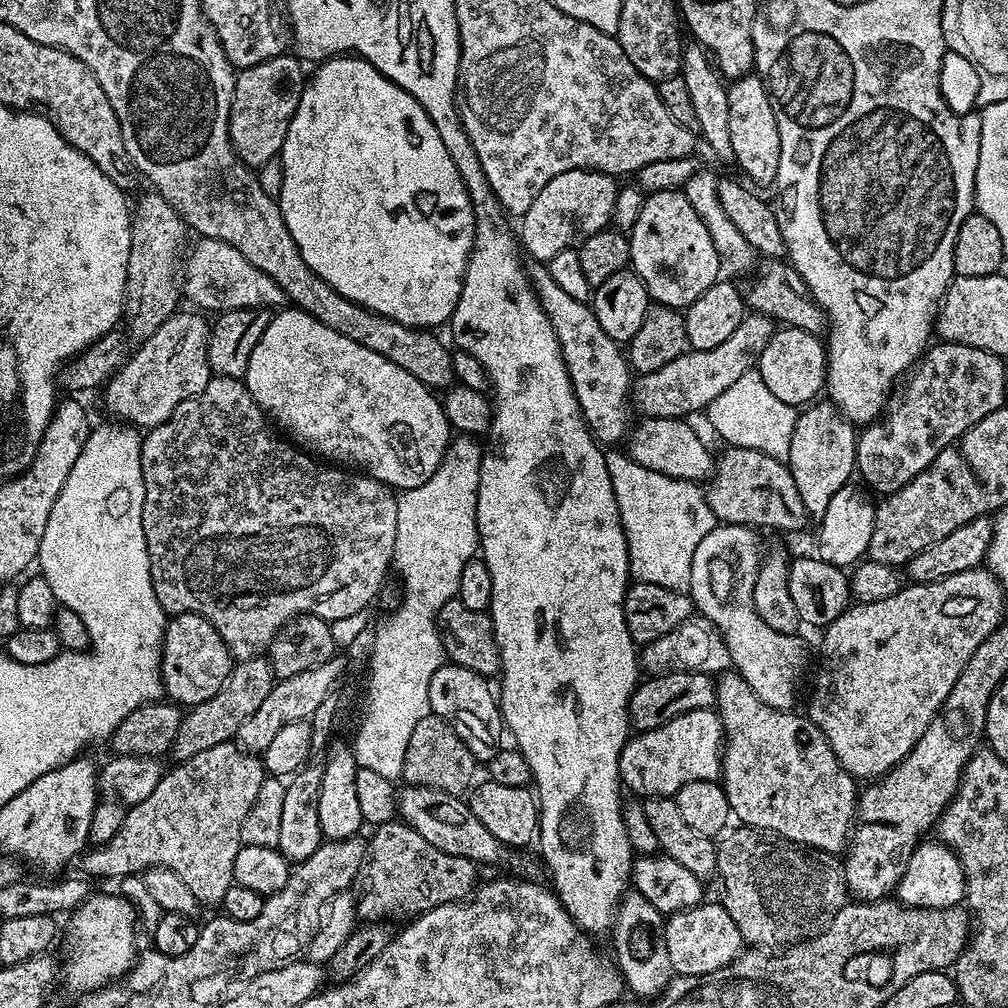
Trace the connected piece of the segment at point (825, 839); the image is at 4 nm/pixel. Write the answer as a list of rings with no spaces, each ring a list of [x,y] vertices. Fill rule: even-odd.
[[[735,670],[719,673],[716,704],[719,705],[720,721],[724,727],[722,787],[731,815],[749,824],[752,827],[749,829],[767,832],[789,844],[805,849],[817,848],[820,852],[843,853],[858,816],[857,781],[840,765],[822,730],[809,727],[808,744],[803,744],[800,741],[800,720],[795,711],[766,706],[766,702],[750,690]]]

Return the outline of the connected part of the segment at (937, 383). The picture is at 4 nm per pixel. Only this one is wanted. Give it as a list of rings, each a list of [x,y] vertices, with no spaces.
[[[947,342],[933,343],[911,369],[907,377],[908,385],[905,386],[900,401],[896,405],[895,403],[891,405],[893,408],[892,413],[891,408],[887,413],[888,420],[887,416],[881,418],[867,425],[857,435],[856,472],[865,480],[863,483],[873,493],[887,494],[898,491],[902,486],[909,484],[915,476],[922,474],[922,470],[929,468],[941,450],[959,440],[963,432],[973,428],[982,418],[986,418],[986,414],[1002,407],[1005,403],[1004,364],[1005,361],[1001,357],[986,350],[978,350],[974,346]]]

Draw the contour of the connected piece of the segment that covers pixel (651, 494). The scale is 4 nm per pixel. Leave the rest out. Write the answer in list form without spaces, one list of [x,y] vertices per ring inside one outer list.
[[[608,450],[605,451],[604,461],[608,467],[608,473],[610,474],[610,482],[612,483],[612,489],[614,490],[614,498],[616,499],[616,505],[618,506],[618,514],[620,515],[620,521],[624,527],[624,537],[628,543],[628,570],[633,581],[641,584],[653,584],[654,586],[666,586],[666,590],[674,590],[675,592],[688,592],[690,586],[690,566],[694,562],[694,550],[698,550],[698,542],[702,542],[702,538],[706,538],[706,534],[710,534],[710,530],[714,530],[718,527],[718,521],[716,515],[710,510],[708,505],[708,498],[705,489],[701,487],[699,483],[690,480],[679,480],[673,476],[667,476],[661,472],[655,472],[650,470],[646,466],[642,466],[638,462],[634,462],[631,456],[625,454],[620,450]]]

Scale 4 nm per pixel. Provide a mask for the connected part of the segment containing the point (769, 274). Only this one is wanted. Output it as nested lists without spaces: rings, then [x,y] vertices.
[[[764,258],[759,261],[758,267],[751,273],[751,276],[752,281],[746,286],[743,285],[742,295],[745,305],[752,312],[761,312],[763,316],[770,317],[780,326],[791,326],[817,334],[829,331],[828,314],[810,294],[806,282],[791,264],[780,258]]]

